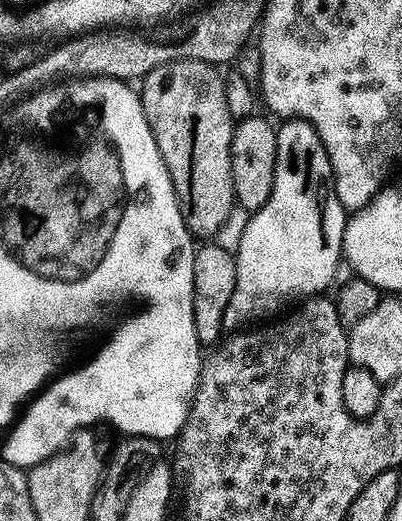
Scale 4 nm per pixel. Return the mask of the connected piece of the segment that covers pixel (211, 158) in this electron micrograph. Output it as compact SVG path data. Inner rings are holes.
M180 58L165 62L142 77L141 99L145 118L149 122L149 130L153 130L157 150L161 150L161 158L169 170L181 218L185 218L185 226L195 238L214 237L221 222L225 222L232 208L236 207L231 173L233 118L229 114L229 106L225 106L225 76L219 72L222 71L216 65L207 64L204 60Z

